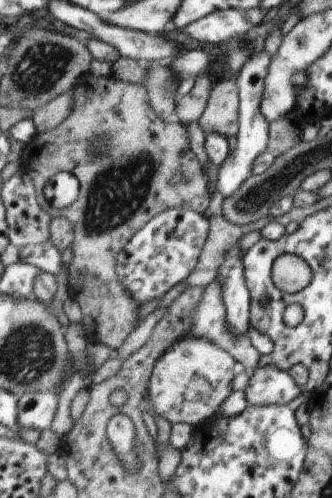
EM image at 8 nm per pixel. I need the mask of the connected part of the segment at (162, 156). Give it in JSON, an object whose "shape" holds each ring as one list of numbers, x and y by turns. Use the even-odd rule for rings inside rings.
{"shape":[[88,71,88,73,84,73,84,75,80,77,70,95,74,98,72,113,55,128,38,133,32,143,28,145,32,151,32,153,30,153,28,174,30,174,33,185,39,195,41,207,43,209,46,208,53,219,57,217,65,217,65,219,73,225,75,241,72,245,73,259,69,269,69,283,71,298,78,302,82,309,82,323,87,327,87,333,90,335,91,339,96,339,96,341,102,342,104,345,110,346,114,351,116,351,126,341,126,338,129,337,132,330,136,329,136,327,141,323,140,321,138,322,138,307,140,305,136,303,133,295,127,291,120,281,117,270,117,255,128,245,129,241,136,235,137,231,140,231,151,219,154,219,154,217,161,214,163,211,169,210,170,208,189,208,190,210,196,210,203,214,208,213,212,206,211,195,208,194,208,182,203,175,203,165,200,164,200,161,196,159,196,155,194,155,192,149,190,149,190,139,188,139,186,126,184,123,177,120,170,122,163,120,152,107,151,101,149,100,149,89,144,84,135,84,130,83,129,81,119,80,118,78,114,78,112,74,108,76,96,76],[95,135,104,135,105,137,101,154,95,154,93,152,95,143,88,142,89,136],[60,172,70,172,77,175,79,182,81,183,81,190,76,203,73,203,67,208,56,209,51,204,47,203,44,195,44,186,53,175]]}

